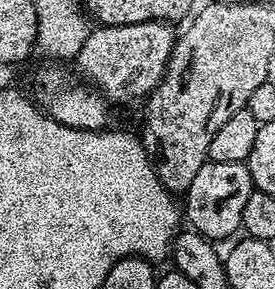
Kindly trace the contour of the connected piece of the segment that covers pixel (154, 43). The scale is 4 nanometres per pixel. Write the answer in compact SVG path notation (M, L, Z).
M141 21L133 25L108 27L99 25L87 34L85 45L81 45L73 63L84 75L80 76L112 104L127 103L130 99L142 100L161 81L176 38L176 32L164 22Z

